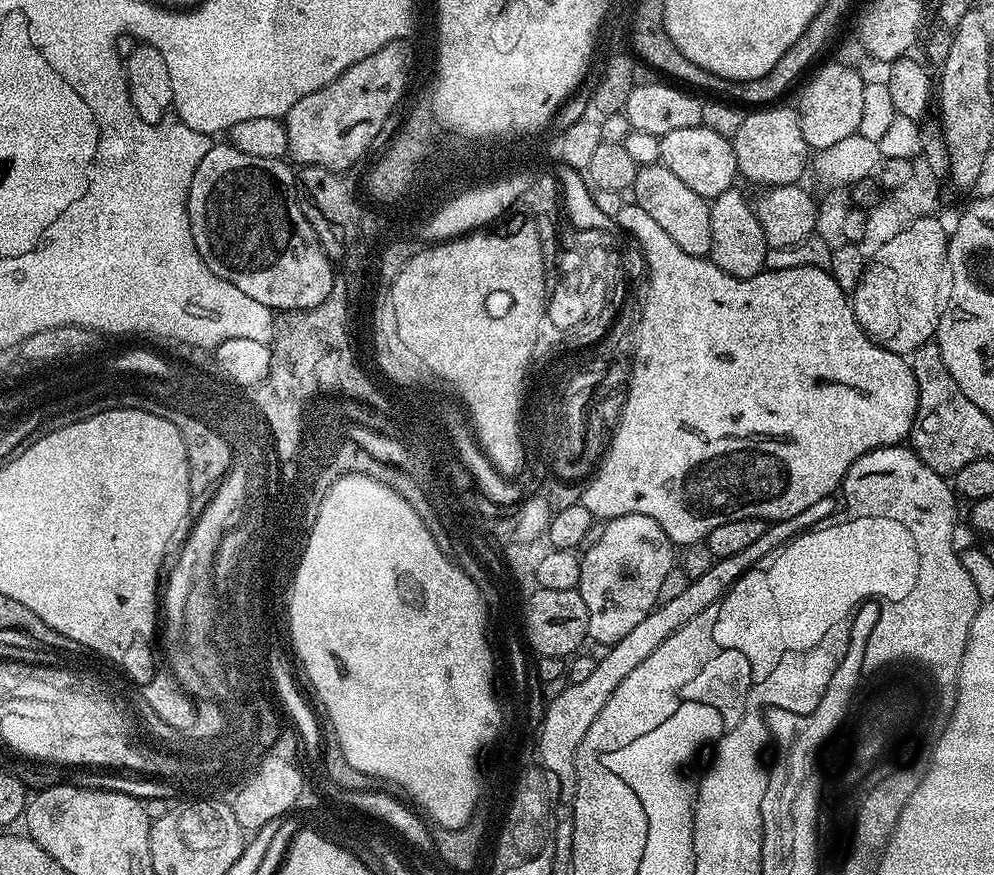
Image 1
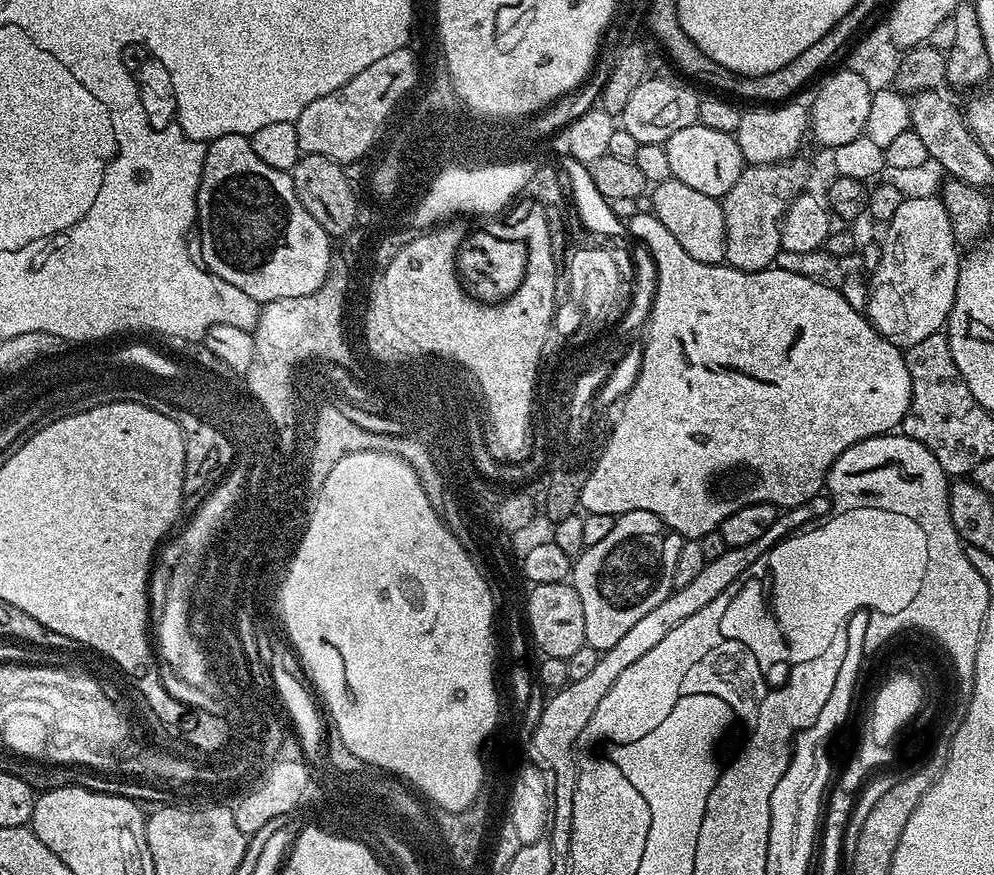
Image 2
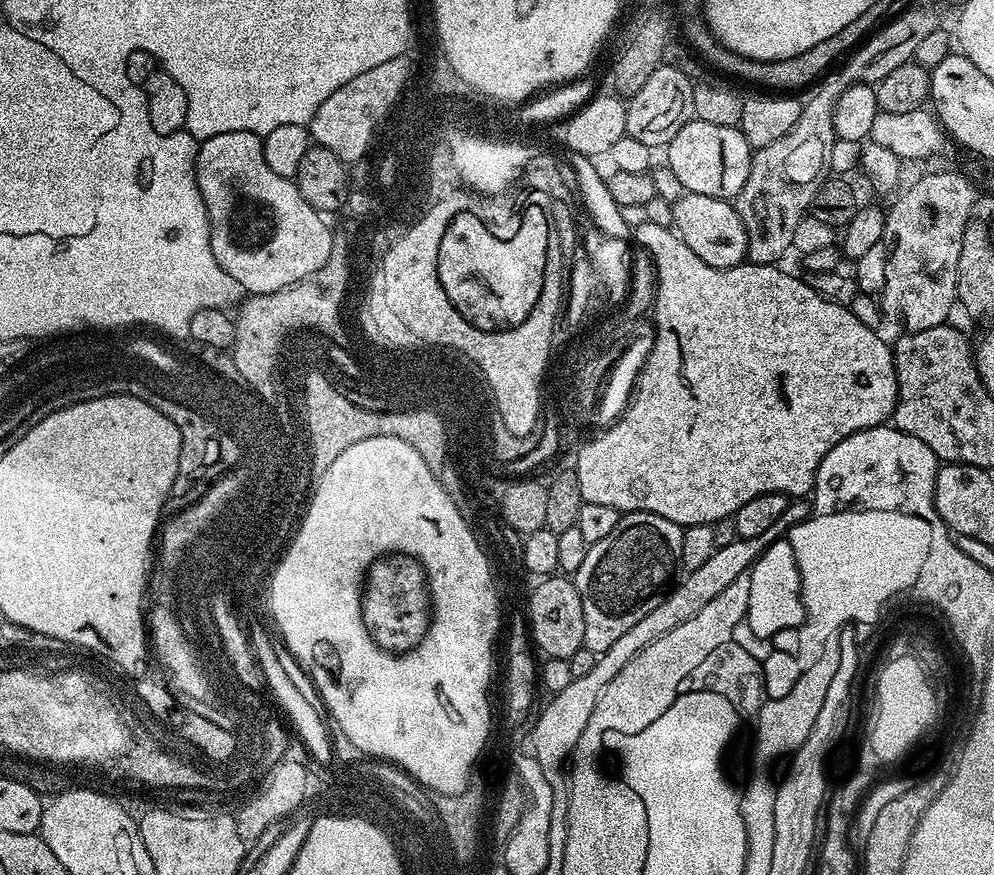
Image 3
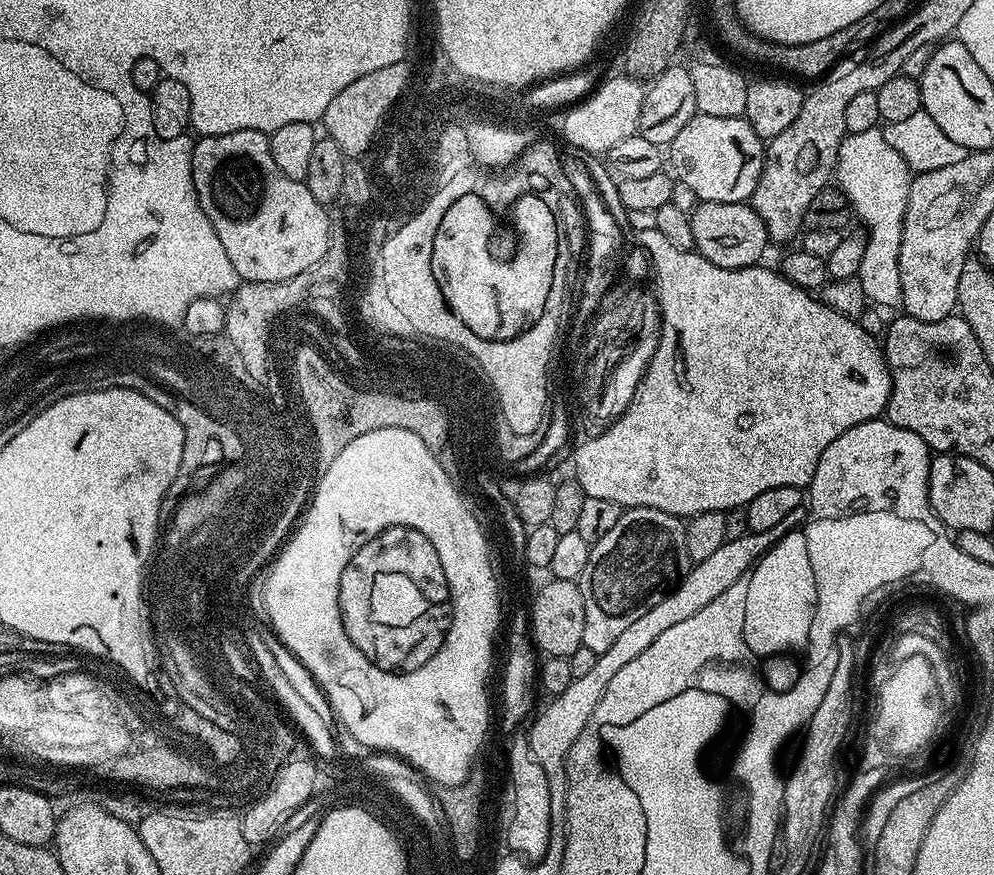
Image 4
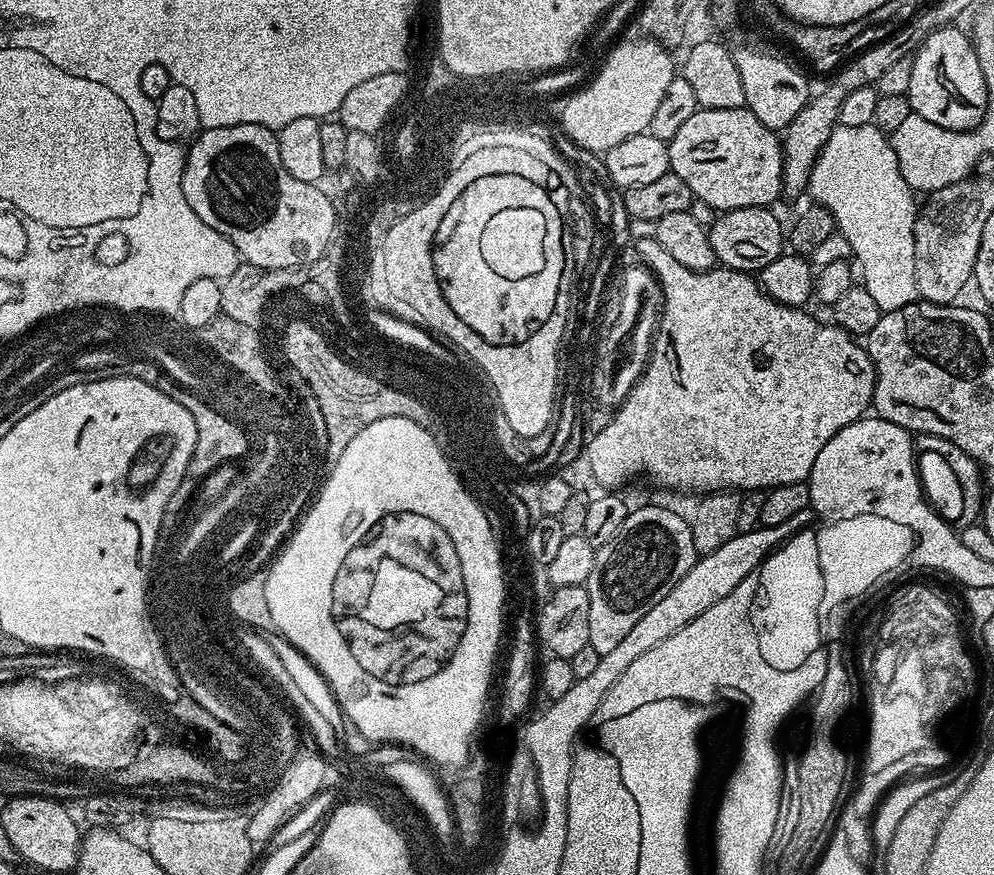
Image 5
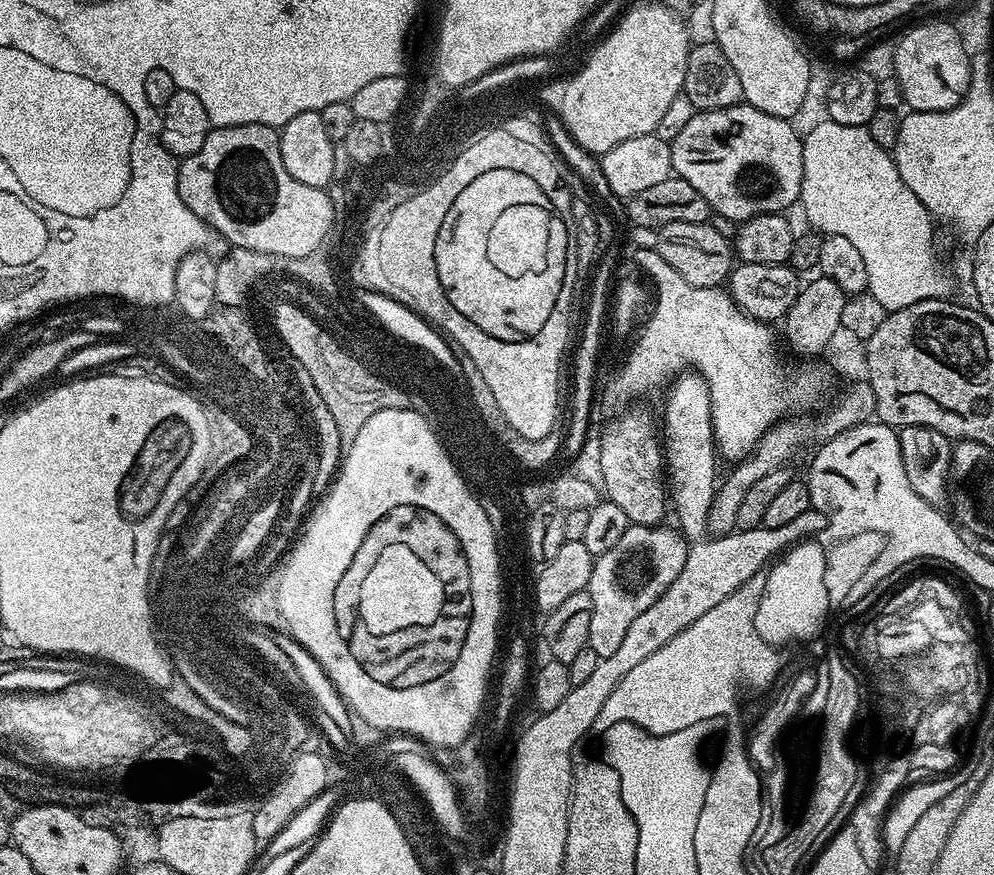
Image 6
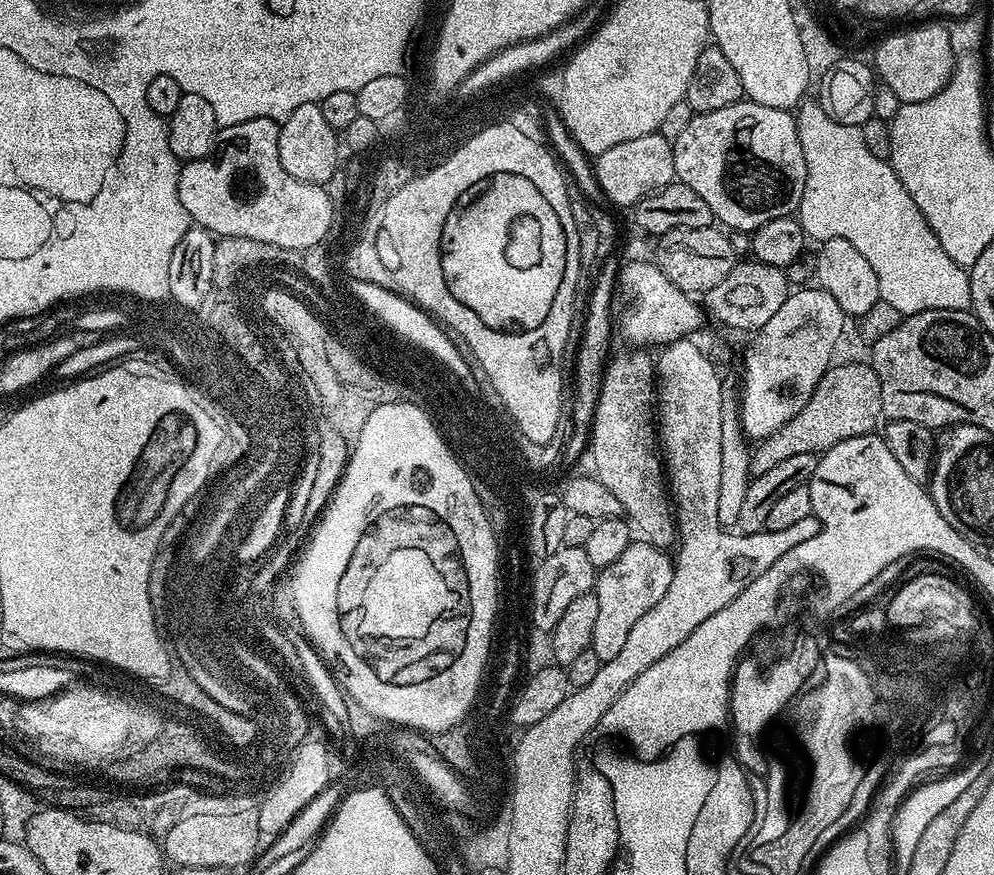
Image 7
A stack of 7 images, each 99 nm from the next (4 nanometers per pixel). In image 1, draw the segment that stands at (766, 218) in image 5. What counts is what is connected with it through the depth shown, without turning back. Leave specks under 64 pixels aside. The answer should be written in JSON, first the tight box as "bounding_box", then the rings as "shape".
{"bounding_box":[630,163,712,257],"shape":[[[662,163],[641,167],[636,173],[636,180],[630,189],[634,202],[666,230],[678,247],[686,250],[686,254],[707,257],[712,251],[712,235],[710,234],[710,204],[705,197],[694,194],[690,186],[685,186],[677,176],[670,174],[670,170]]]}

